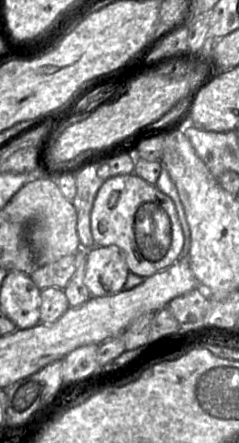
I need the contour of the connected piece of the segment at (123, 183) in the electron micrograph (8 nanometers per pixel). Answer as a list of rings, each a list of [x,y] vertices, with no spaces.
[[[135,174],[107,179],[95,197],[90,216],[95,246],[116,245],[124,250],[129,272],[148,278],[180,259],[183,230],[173,200]]]

